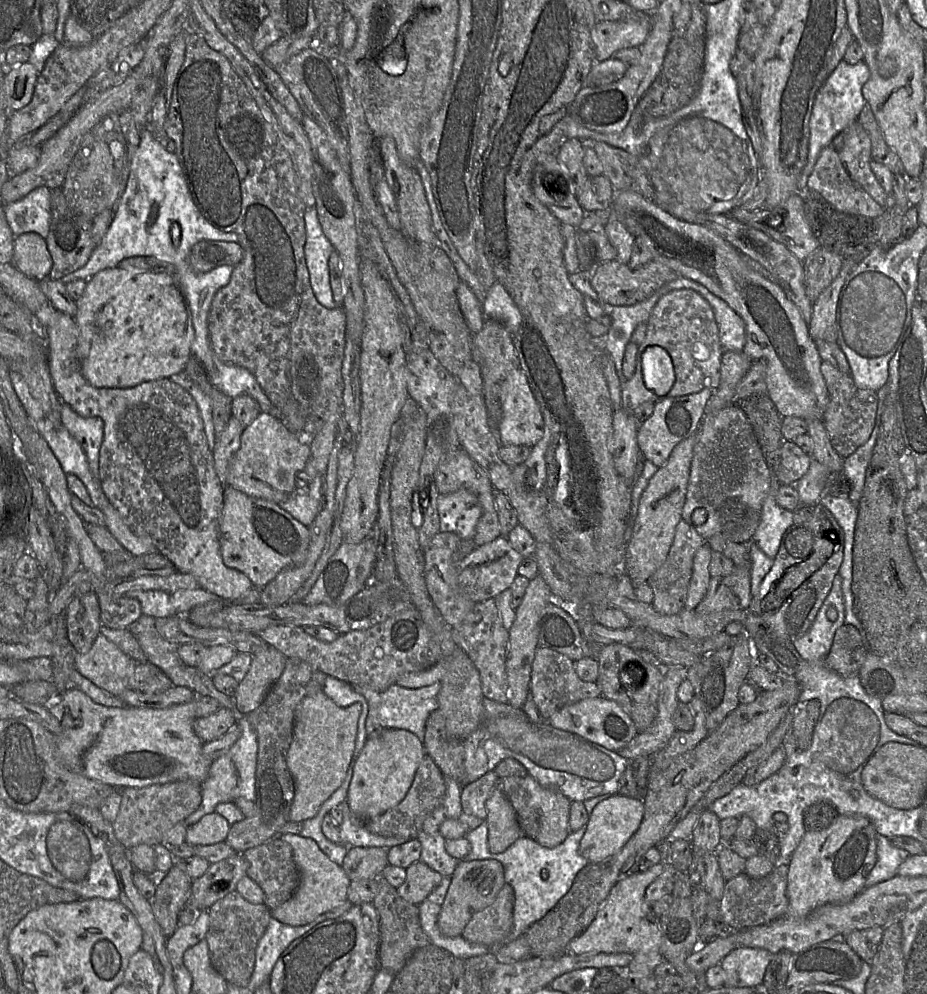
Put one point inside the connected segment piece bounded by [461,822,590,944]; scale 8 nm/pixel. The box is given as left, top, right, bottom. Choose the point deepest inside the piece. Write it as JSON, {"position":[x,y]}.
{"position":[523,861]}

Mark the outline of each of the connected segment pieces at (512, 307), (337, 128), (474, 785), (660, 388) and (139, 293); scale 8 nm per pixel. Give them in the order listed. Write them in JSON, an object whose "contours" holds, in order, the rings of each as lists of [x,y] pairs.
{"contours":[[[[498,281],[487,291],[483,312],[486,319],[501,323],[511,334],[518,329],[522,320],[517,305]]],[[[308,48],[273,69],[299,103],[303,114],[313,119],[326,132],[341,166],[351,173],[345,101],[339,78],[330,61],[314,48]]],[[[491,771],[476,781],[463,786],[461,793],[462,811],[486,820],[486,801],[499,782],[500,779],[496,772]]],[[[660,346],[648,347],[642,356],[642,369],[646,387],[663,398],[675,382],[675,370],[668,352]]],[[[115,267],[112,269],[104,269],[85,281],[87,281],[86,288],[80,299],[76,301],[77,313],[73,318],[79,329],[77,356],[81,372],[92,386],[96,388],[131,388],[144,382],[169,378],[184,371],[186,364],[192,357],[191,344],[194,340],[195,332],[185,293],[175,281],[173,275],[167,273],[152,273],[138,268]]]]}

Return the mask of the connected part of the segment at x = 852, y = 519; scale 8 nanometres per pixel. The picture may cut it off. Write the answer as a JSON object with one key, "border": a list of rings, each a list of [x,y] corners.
{"border":[[[823,495],[819,504],[825,506],[835,517],[844,533],[843,561],[838,574],[842,578],[843,602],[845,607],[844,624],[851,624],[859,631],[861,638],[867,646],[865,630],[854,611],[854,596],[852,593],[853,573],[853,545],[855,539],[855,526],[858,509],[849,498],[839,498]]]}

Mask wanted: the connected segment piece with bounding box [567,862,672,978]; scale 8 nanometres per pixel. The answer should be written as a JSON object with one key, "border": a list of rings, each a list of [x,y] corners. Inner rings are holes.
{"border":[[[659,862],[644,872],[636,872],[619,881],[610,891],[590,926],[567,946],[567,952],[581,955],[589,952],[607,954],[630,953],[633,960],[626,967],[629,978],[642,978],[653,974],[653,970],[664,960],[660,953],[662,932],[659,918],[645,900],[647,887],[671,864]]]}

